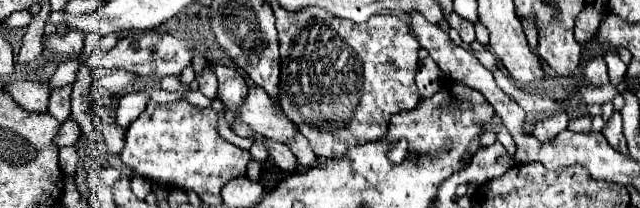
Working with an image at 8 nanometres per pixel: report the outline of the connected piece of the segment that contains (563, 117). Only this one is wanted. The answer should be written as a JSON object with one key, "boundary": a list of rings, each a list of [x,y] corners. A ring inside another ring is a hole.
{"boundary":[[[557,112],[553,118],[537,122],[533,136],[539,138],[539,142],[551,142],[559,132],[567,128],[567,124],[569,124],[569,116],[565,112]]]}

